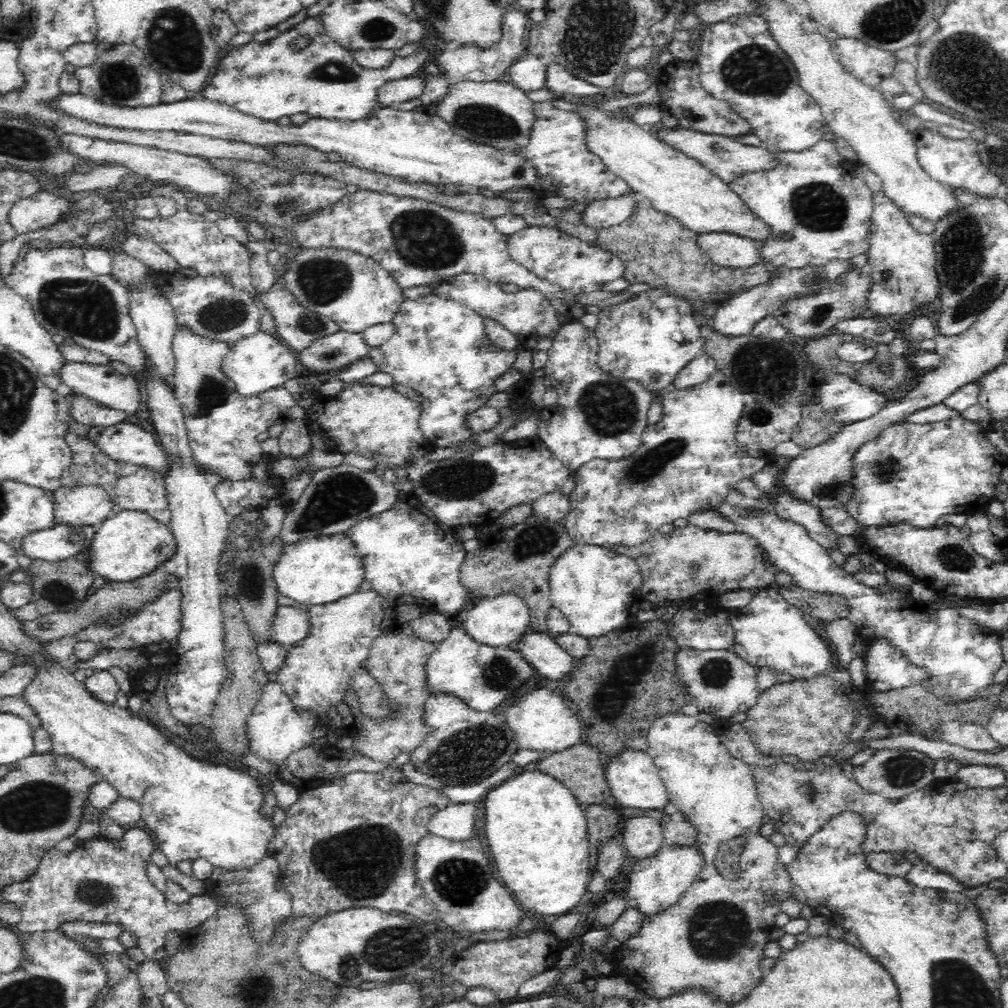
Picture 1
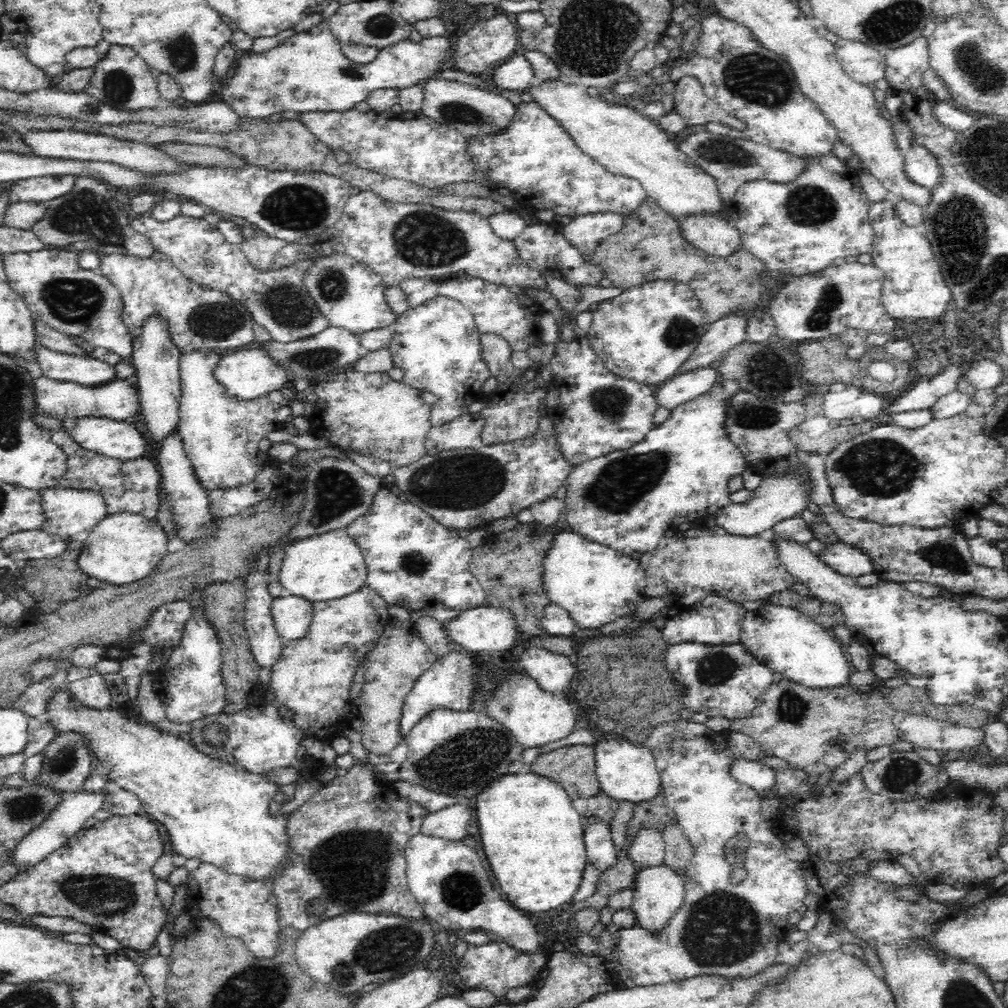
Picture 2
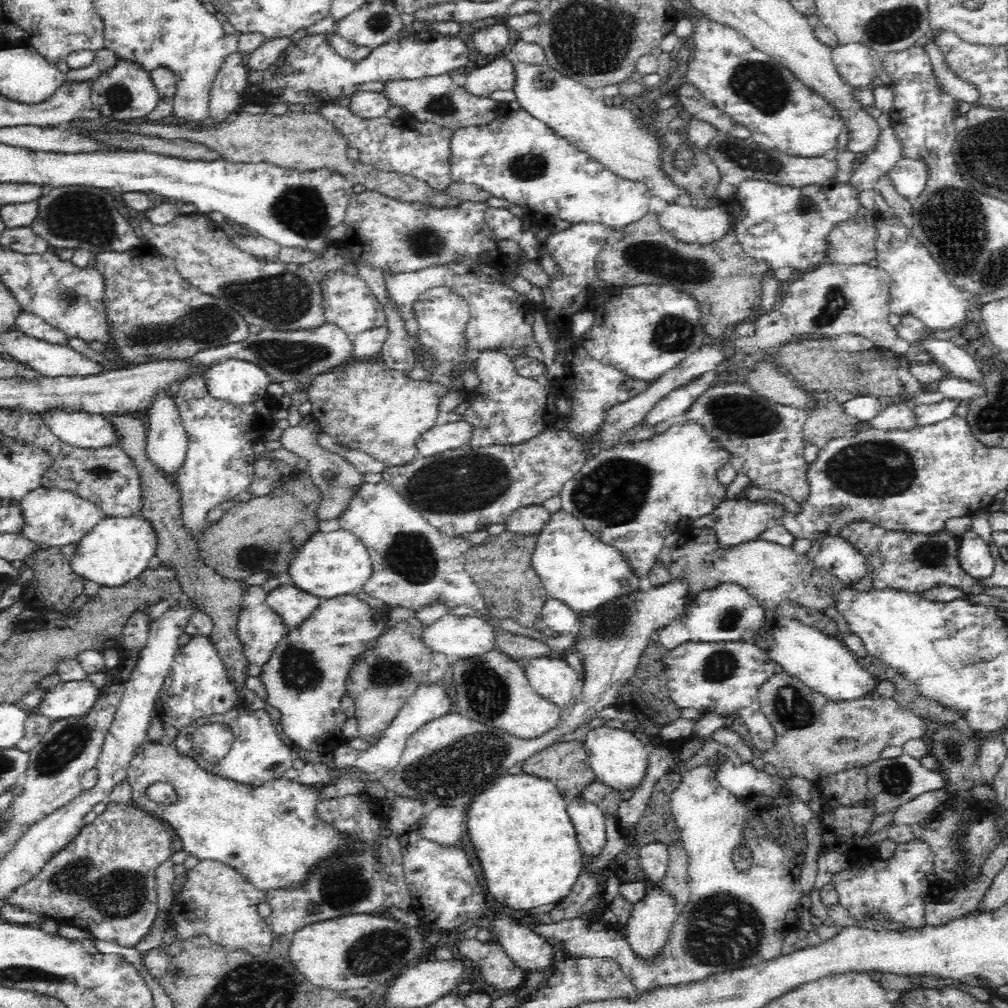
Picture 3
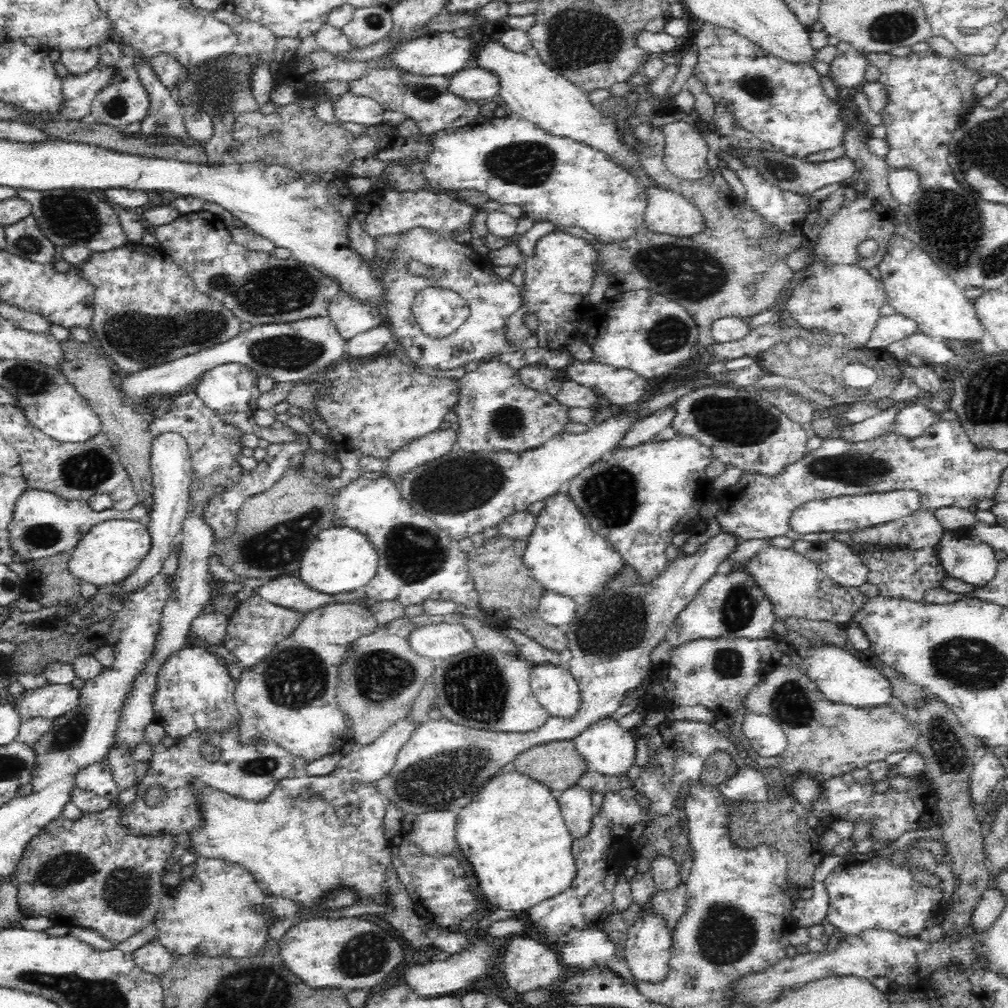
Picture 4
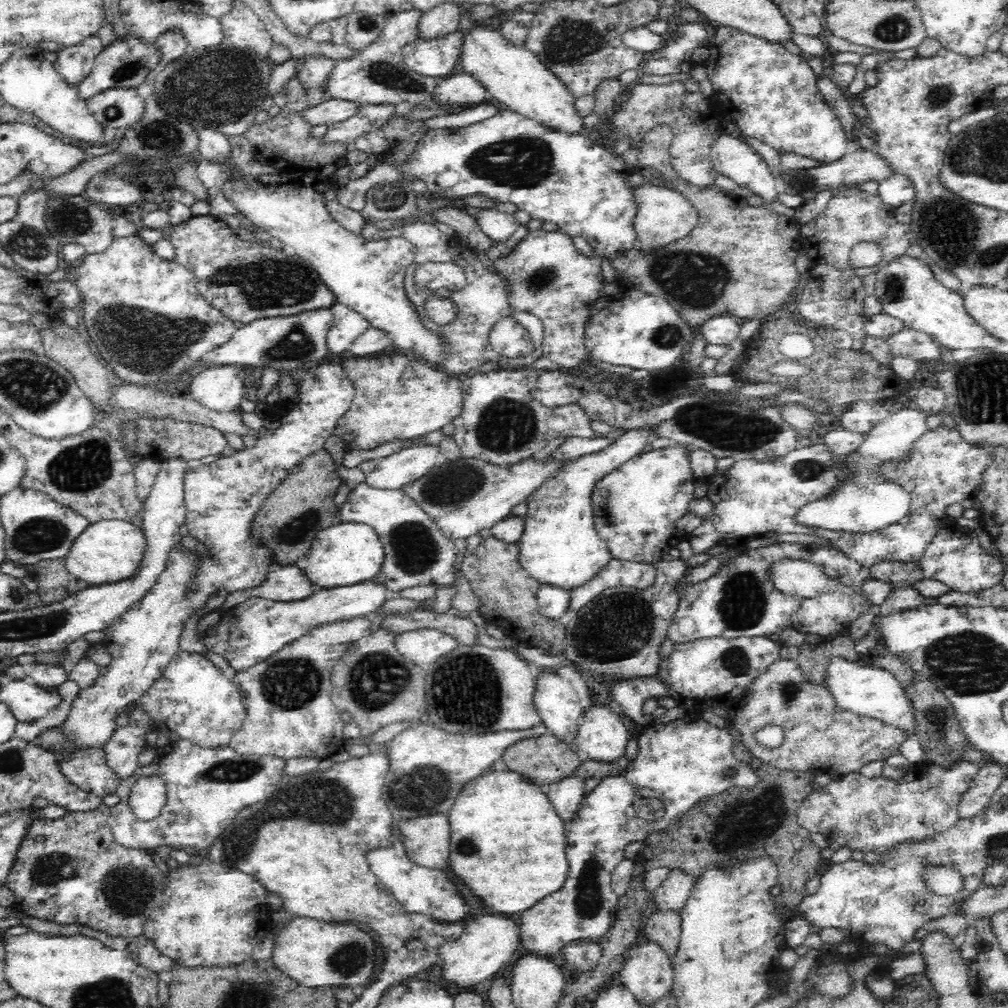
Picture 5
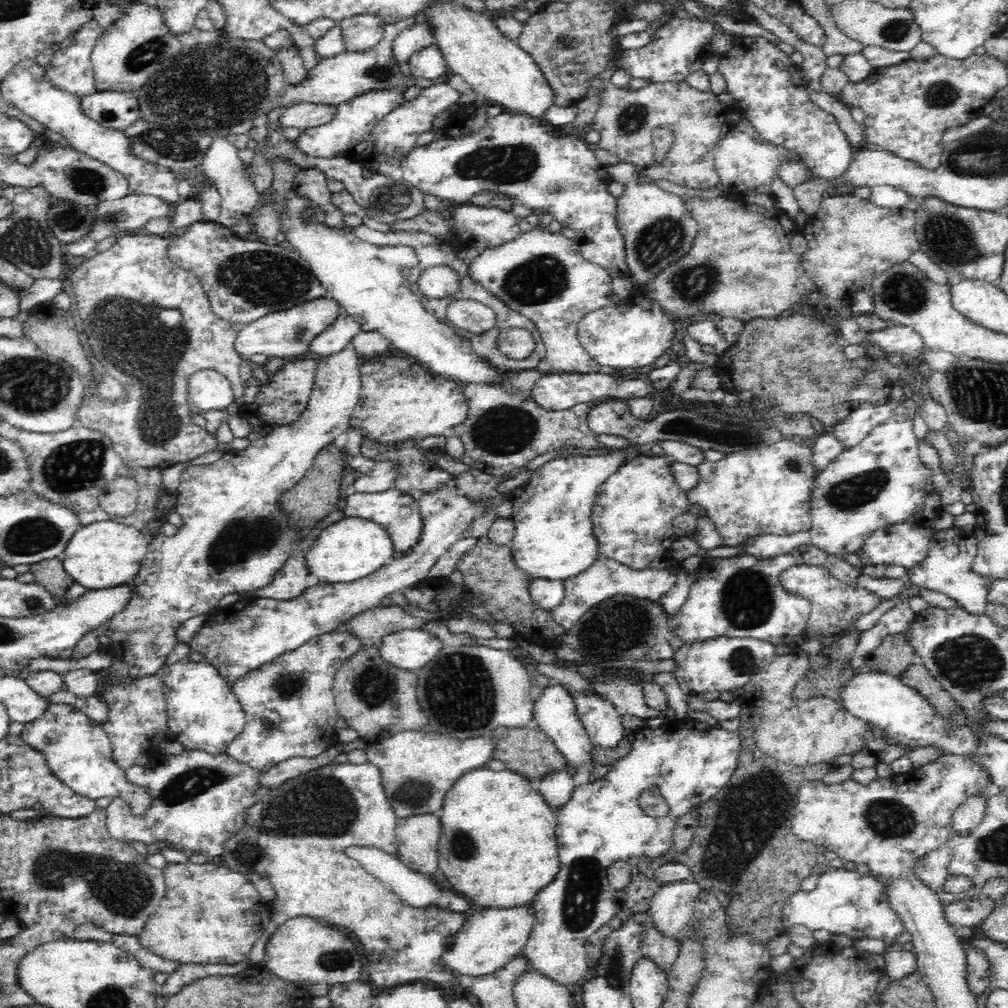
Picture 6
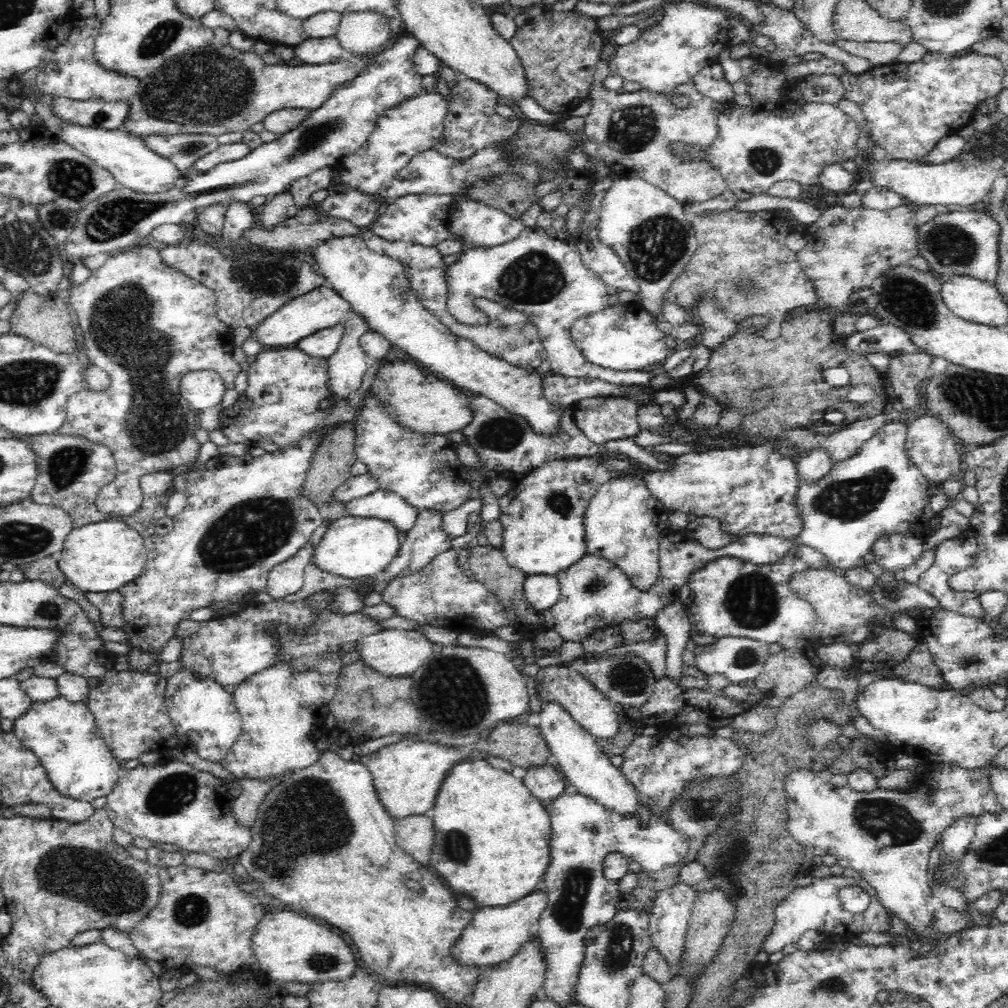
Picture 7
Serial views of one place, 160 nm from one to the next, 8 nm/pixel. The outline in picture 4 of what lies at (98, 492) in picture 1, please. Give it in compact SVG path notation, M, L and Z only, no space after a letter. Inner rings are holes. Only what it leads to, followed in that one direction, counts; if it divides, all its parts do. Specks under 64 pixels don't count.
M28 489L16 502L13 518L6 534L12 547L22 556L22 561L33 558L52 556L58 553L70 554L81 538L99 522L106 520L146 519L146 508L138 502L134 508L122 512L112 507L102 511L93 510L88 501L80 499L68 500L47 490Z

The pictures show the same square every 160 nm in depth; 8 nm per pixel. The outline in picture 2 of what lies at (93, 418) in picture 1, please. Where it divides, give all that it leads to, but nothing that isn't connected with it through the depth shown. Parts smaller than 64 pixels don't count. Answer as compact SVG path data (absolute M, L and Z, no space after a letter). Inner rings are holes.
M40 377L34 380L34 389L36 389L36 399L38 399L40 407L48 413L48 416L60 420L94 417L120 422L140 412L138 387L121 378L108 386L102 386L102 388L86 388L75 382L62 382L48 377Z

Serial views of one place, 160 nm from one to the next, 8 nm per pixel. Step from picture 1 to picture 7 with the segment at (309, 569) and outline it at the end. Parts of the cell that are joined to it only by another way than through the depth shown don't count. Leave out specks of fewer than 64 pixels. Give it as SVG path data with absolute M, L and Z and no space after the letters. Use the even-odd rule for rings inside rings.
M342 516L327 526L322 539L313 548L309 561L322 572L336 574L336 576L350 578L350 580L363 580L382 573L388 563L398 554L401 545L398 534L392 522L372 517Z

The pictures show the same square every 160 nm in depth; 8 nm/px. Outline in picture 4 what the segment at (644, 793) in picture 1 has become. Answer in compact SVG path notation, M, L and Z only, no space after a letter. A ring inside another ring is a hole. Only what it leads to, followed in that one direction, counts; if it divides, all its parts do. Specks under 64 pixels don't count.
M609 716L588 726L580 736L574 738L574 742L587 762L587 770L608 777L627 776L634 766L636 752L638 752L638 742L632 731L624 730L616 720L612 720Z

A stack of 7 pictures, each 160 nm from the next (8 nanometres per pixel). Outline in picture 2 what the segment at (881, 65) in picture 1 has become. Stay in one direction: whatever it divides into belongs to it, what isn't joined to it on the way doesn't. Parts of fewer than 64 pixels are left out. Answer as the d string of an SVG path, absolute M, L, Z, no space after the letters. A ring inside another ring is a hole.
M839 38L835 42L835 56L844 72L856 82L872 87L876 80L884 78L884 53L863 42Z

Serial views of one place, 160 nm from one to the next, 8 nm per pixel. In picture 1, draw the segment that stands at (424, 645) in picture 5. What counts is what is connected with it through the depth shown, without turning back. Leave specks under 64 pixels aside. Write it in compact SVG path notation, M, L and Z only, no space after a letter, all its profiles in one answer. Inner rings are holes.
M514 591L496 595L495 597L479 598L470 604L464 612L464 625L468 633L480 643L490 646L515 645L517 640L528 630L530 624L530 608L522 595Z

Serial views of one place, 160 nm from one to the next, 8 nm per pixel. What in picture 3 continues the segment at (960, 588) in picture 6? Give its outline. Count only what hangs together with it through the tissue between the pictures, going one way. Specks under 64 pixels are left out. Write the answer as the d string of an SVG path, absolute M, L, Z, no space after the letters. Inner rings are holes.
M972 528L966 534L960 535L959 538L958 559L960 559L960 565L971 576L987 580L996 567L996 559L990 553L990 546Z

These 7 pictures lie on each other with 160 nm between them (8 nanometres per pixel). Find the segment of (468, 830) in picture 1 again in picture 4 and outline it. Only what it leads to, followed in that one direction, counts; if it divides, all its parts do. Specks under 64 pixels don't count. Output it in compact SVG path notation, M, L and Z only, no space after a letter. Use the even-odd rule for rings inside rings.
M430 810L416 816L401 833L428 854L450 854L458 846L457 822L457 815L450 810Z

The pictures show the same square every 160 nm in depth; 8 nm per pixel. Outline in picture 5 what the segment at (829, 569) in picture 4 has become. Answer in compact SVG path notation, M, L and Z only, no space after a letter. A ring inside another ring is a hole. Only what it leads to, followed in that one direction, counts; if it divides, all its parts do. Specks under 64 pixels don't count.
M776 542L740 554L738 558L726 562L718 575L688 588L669 626L667 638L677 644L714 637L776 639L778 632L789 626L787 616L799 605L797 598L785 596L770 583L767 566L779 558L804 559L816 564L828 564L828 568L838 568L840 583L846 586L861 587L871 579L867 566L851 559L838 547L820 546L816 543Z

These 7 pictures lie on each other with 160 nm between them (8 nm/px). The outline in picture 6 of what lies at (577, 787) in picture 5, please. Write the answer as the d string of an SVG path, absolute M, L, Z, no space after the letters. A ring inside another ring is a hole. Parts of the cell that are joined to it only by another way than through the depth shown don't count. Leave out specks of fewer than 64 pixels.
M565 769L563 772L550 774L546 779L536 783L540 794L552 809L562 809L572 798L572 793L577 788L573 777L573 772Z

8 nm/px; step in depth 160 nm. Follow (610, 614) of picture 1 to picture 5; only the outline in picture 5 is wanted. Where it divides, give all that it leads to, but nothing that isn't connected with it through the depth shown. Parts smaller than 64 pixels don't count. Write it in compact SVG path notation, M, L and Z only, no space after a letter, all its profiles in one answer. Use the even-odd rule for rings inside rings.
M646 426L624 431L606 448L566 464L566 468L560 470L560 476L548 480L528 498L528 512L523 516L526 526L519 540L519 561L531 578L541 585L570 591L584 586L607 568L613 558L595 527L591 503L593 484L608 471L647 450L656 430L657 426Z

